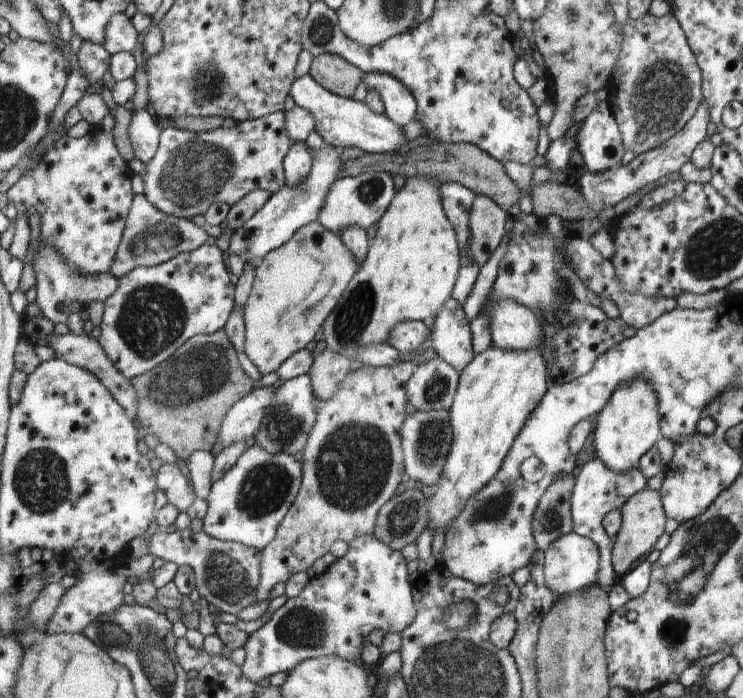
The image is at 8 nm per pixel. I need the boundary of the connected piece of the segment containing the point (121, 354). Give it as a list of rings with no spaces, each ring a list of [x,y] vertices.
[[[204,243],[200,248],[177,254],[162,264],[134,268],[118,279],[116,292],[103,300],[103,304],[105,307],[99,323],[101,334],[97,341],[114,368],[131,380],[168,361],[184,342],[196,334],[214,334],[217,330],[224,329],[235,310],[234,284],[230,280],[228,268],[224,266],[222,252],[216,245]]]

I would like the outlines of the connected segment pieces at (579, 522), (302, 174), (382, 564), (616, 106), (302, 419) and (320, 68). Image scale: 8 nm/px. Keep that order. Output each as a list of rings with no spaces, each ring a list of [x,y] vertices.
[[[598,457],[584,464],[580,473],[576,476],[576,486],[572,493],[572,522],[575,525],[573,531],[584,538],[592,539],[592,542],[598,546],[600,570],[598,570],[596,582],[604,588],[612,588],[619,582],[619,579],[612,562],[612,550],[615,542],[610,540],[608,534],[606,534],[602,526],[602,520],[610,510],[621,510],[622,506],[631,497],[646,488],[646,484],[648,484],[646,476],[637,467],[630,468],[624,474],[616,474],[611,467],[608,467]]]
[[[293,142],[283,160],[286,186],[302,186],[308,178],[312,158],[305,142]]]
[[[373,534],[348,543],[348,552],[323,572],[310,578],[300,594],[288,598],[259,630],[249,634],[242,676],[258,682],[276,672],[291,672],[303,661],[334,656],[352,662],[361,660],[362,644],[375,630],[402,633],[418,616],[412,606],[406,559]]]
[[[671,12],[662,17],[646,14],[639,19],[626,20],[622,56],[616,65],[616,72],[607,82],[607,88],[608,104],[615,121],[620,125],[624,146],[630,152],[636,155],[648,153],[648,150],[664,145],[676,133],[682,132],[703,101],[702,75],[696,64],[696,55],[688,44],[686,32],[675,15]]]
[[[309,374],[285,381],[282,386],[276,389],[272,404],[268,406],[252,441],[270,454],[278,452],[298,454],[298,452],[302,452],[306,446],[308,434],[314,426],[319,401],[312,390]]]
[[[326,53],[313,57],[309,73],[328,92],[352,99],[356,86],[362,82],[362,71],[340,55]]]

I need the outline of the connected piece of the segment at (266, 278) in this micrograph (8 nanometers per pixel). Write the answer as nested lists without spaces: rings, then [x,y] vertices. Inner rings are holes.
[[[312,221],[296,230],[286,245],[271,250],[266,257],[259,260],[255,267],[255,277],[250,296],[244,304],[244,352],[248,359],[258,368],[263,376],[276,372],[280,365],[292,354],[304,348],[316,334],[316,330],[324,324],[324,320],[339,304],[344,289],[354,279],[359,270],[358,262],[352,251],[344,246],[339,234],[334,234],[320,222]]]

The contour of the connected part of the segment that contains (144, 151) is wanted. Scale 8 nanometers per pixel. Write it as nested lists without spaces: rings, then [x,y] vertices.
[[[133,110],[128,138],[130,138],[135,158],[148,164],[158,150],[161,129],[162,124],[150,110]]]

